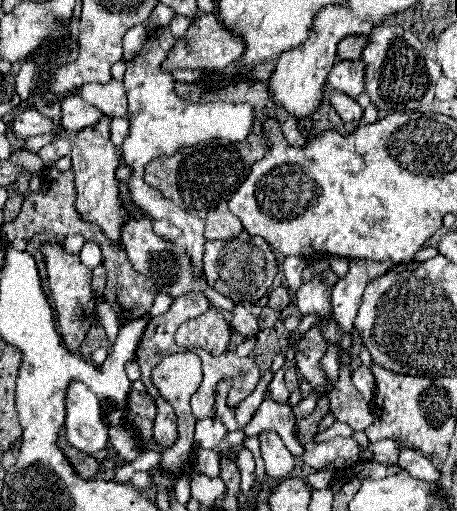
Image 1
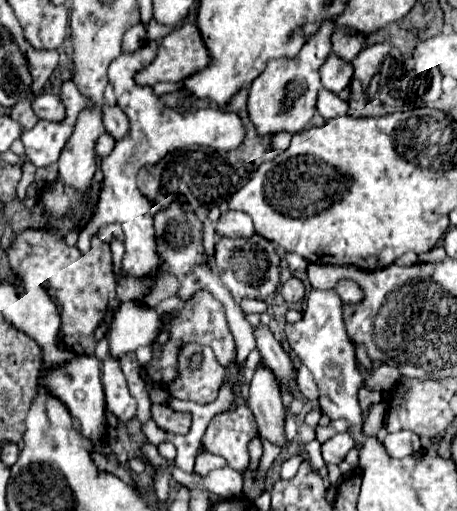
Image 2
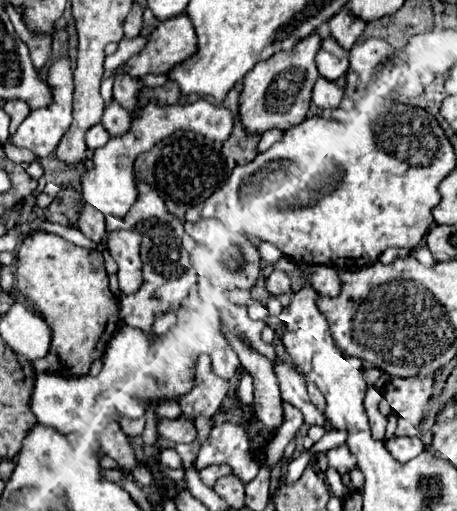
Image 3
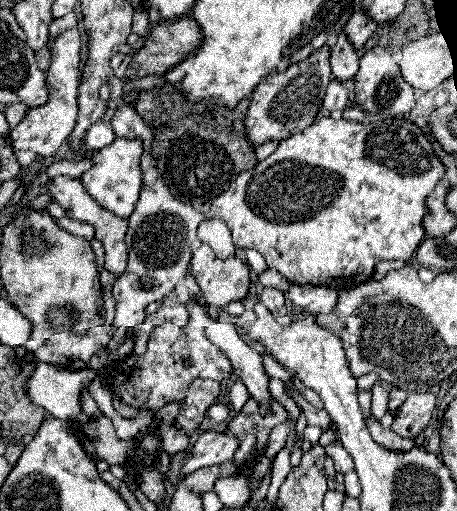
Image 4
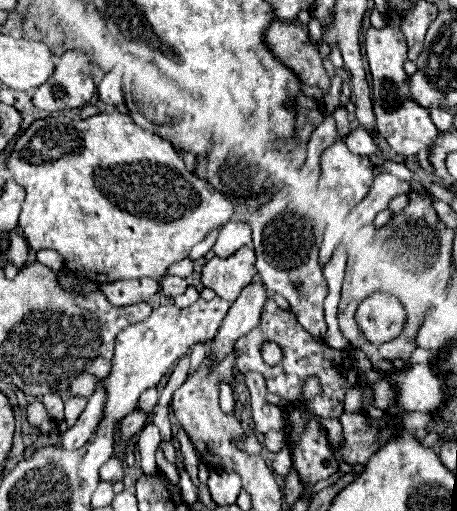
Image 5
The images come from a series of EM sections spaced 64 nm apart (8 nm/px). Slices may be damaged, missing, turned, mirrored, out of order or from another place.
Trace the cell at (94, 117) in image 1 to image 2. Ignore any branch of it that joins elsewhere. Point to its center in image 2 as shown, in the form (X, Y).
(49, 107)

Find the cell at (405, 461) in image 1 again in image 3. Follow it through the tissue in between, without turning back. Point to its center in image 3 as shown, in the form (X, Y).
(404, 449)

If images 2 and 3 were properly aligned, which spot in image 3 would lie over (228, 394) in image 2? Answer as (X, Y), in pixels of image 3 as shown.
(232, 402)

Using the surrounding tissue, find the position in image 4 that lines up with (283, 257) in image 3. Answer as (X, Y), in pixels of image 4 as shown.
(275, 273)

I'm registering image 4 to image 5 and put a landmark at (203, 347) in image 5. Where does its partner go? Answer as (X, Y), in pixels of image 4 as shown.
(260, 361)

